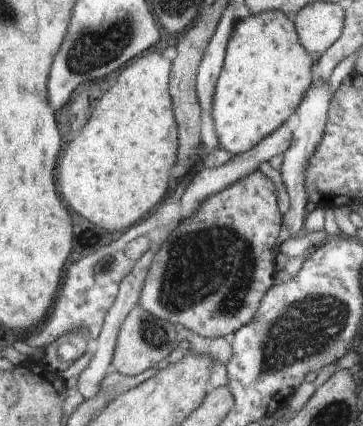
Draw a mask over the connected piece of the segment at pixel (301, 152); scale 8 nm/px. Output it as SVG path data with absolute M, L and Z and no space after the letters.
M327 82L318 87L310 86L305 92L302 102L296 109L296 118L298 118L298 127L292 133L292 140L284 152L284 159L281 164L279 173L282 176L282 182L288 193L290 200L289 209L283 215L284 224L289 229L291 236L300 236L302 233L302 226L305 225L304 211L306 203L309 201L307 192L304 188L305 168L308 164L308 159L312 153L318 148L323 137L324 127L327 123L327 112L329 104L334 93L330 92Z

